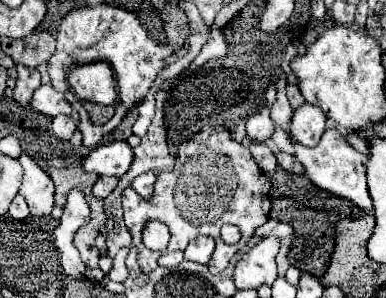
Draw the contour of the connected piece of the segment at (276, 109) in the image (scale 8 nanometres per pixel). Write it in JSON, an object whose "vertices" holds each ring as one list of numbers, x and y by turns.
{"vertices":[[281,72,279,80,277,80,277,102,271,106,271,118,275,120,277,126,282,126,289,137,289,126,291,123,293,110,289,104,287,96,285,96,285,86,287,86,287,74]]}

